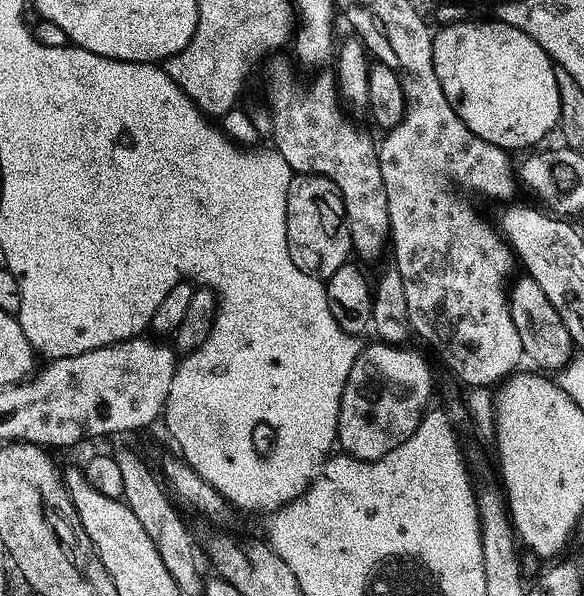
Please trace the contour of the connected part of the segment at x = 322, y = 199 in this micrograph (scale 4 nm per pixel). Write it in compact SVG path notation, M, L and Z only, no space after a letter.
M318 173L297 174L288 191L288 255L292 255L292 263L304 271L304 275L315 277L323 283L330 280L340 267L351 264L355 256L350 221L346 217L346 204L342 192L332 183L329 177L322 177Z

